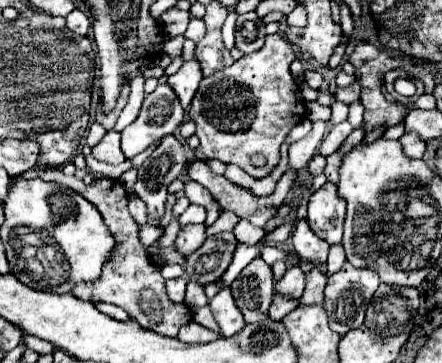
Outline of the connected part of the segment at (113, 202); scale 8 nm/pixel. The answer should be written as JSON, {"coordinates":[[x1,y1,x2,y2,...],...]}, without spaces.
{"coordinates":[[32,168,24,176,58,182,76,190,80,196,84,196,88,202,92,202,98,208,110,234,118,244,118,252,114,252,114,256,106,260,106,266,102,266,102,276,94,284,76,284,72,288,74,296,88,302,108,302,108,304,122,306,130,314,130,318,136,320,142,328,158,332,162,336,176,336,180,326,192,320,192,310,184,302,176,304,176,302,170,302,170,298,166,296,162,274,158,266,150,260,146,248,138,240,138,224,128,212,128,194,118,180,94,180,92,184,86,186,76,176,64,176,60,168]]}

